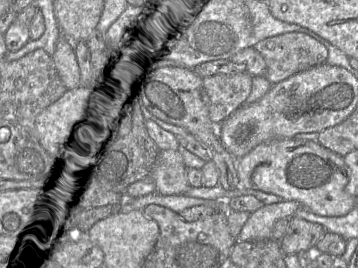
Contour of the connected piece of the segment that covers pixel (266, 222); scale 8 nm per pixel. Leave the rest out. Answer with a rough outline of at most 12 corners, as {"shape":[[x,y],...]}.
{"shape":[[264,205],[250,214],[236,241],[271,239],[279,219],[304,207]]}

